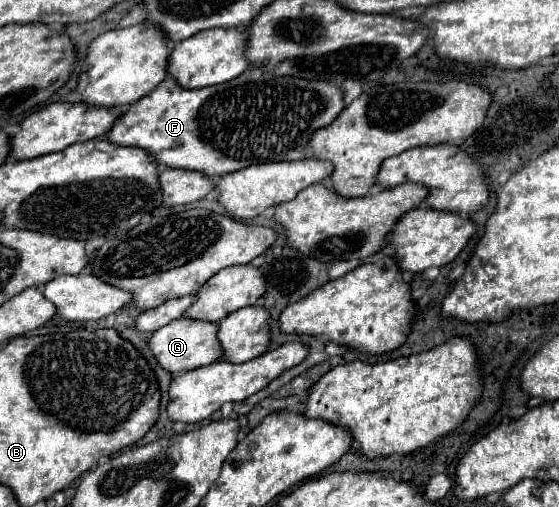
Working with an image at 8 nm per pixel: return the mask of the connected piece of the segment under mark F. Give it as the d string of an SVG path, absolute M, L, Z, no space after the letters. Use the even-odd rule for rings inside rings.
M250 68L226 84L198 90L184 90L174 78L166 78L148 96L128 106L106 138L120 146L138 146L152 152L160 166L200 170L212 178L220 178L252 164L304 158L312 134L334 122L344 106L346 102L342 88L330 82L296 76L274 76L264 68Z

